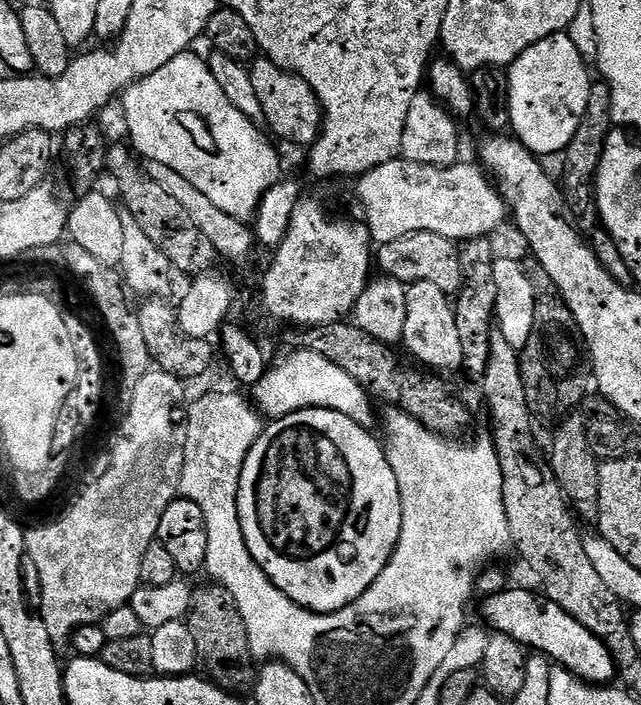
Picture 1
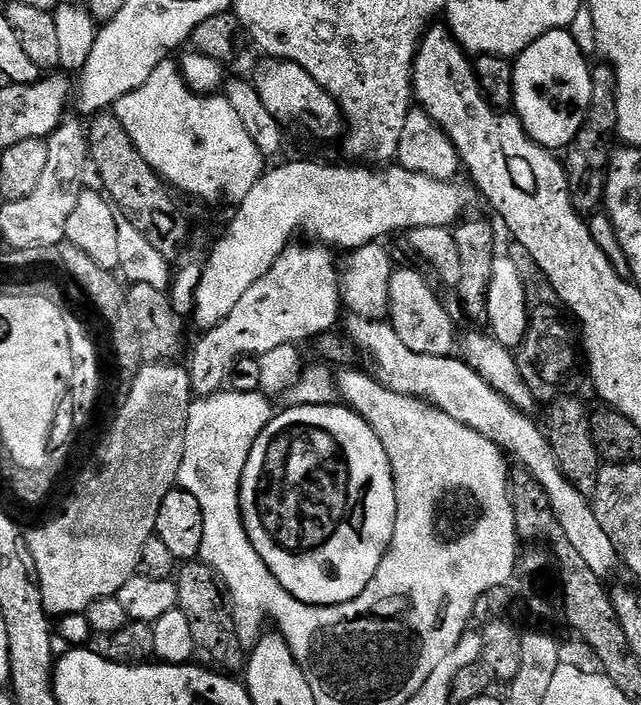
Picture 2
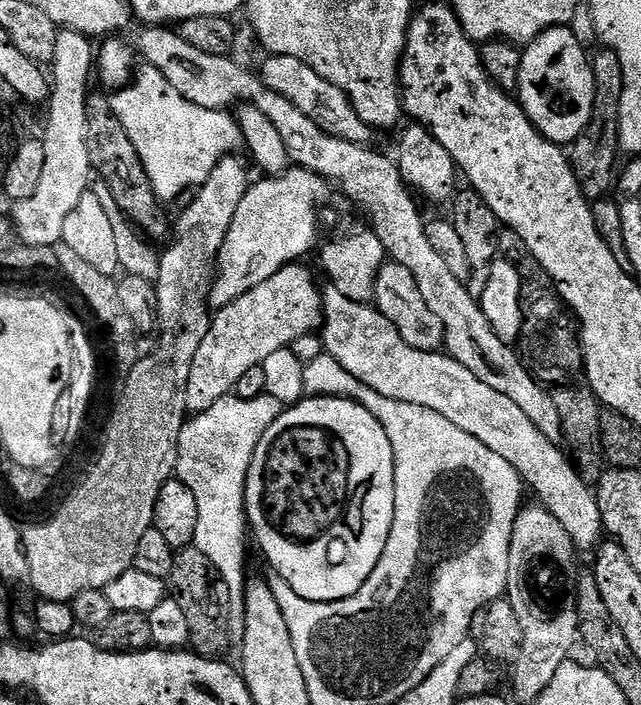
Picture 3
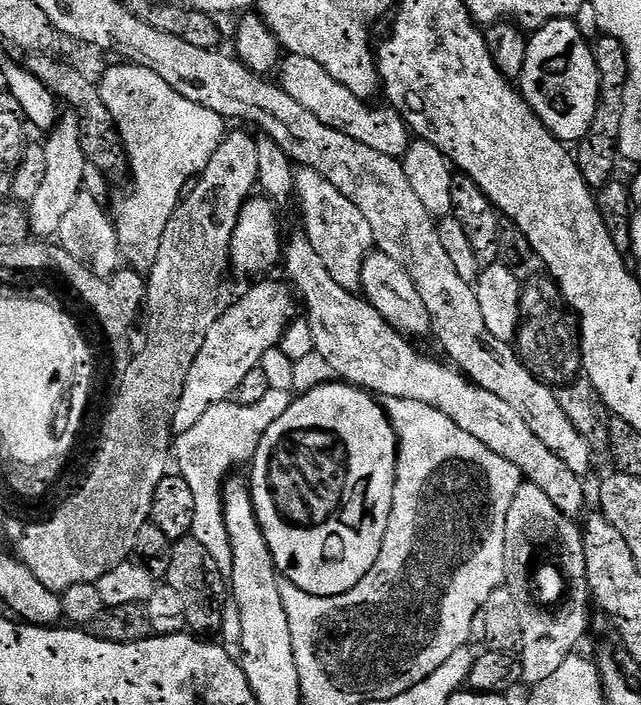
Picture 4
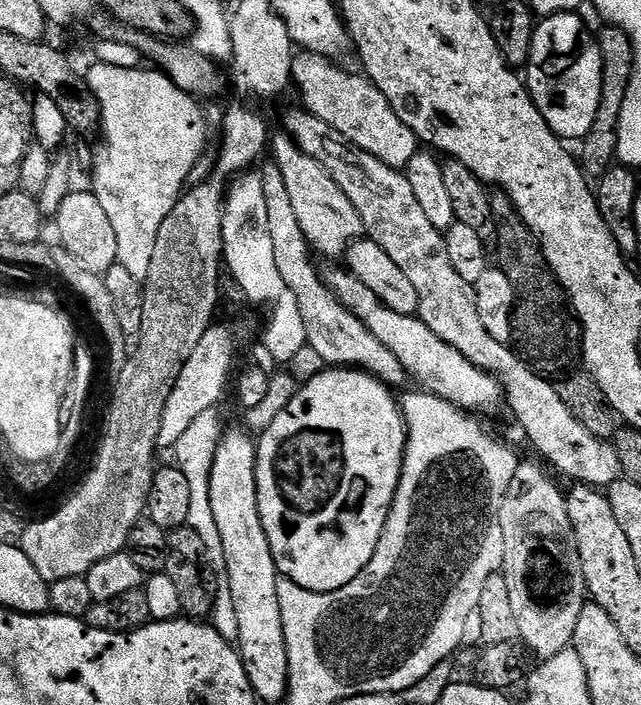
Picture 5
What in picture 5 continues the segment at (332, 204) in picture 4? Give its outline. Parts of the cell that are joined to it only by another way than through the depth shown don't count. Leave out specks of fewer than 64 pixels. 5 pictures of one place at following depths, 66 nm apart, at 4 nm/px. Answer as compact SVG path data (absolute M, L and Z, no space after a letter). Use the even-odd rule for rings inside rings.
M287 134L273 135L270 140L270 160L278 166L282 174L282 182L286 182L287 196L294 206L294 215L298 218L298 226L302 226L302 234L306 238L309 249L317 257L325 256L330 262L336 262L347 253L349 246L365 235L364 223L354 210L350 198L342 194L338 182L326 174L314 158L310 158L299 148L292 137Z

